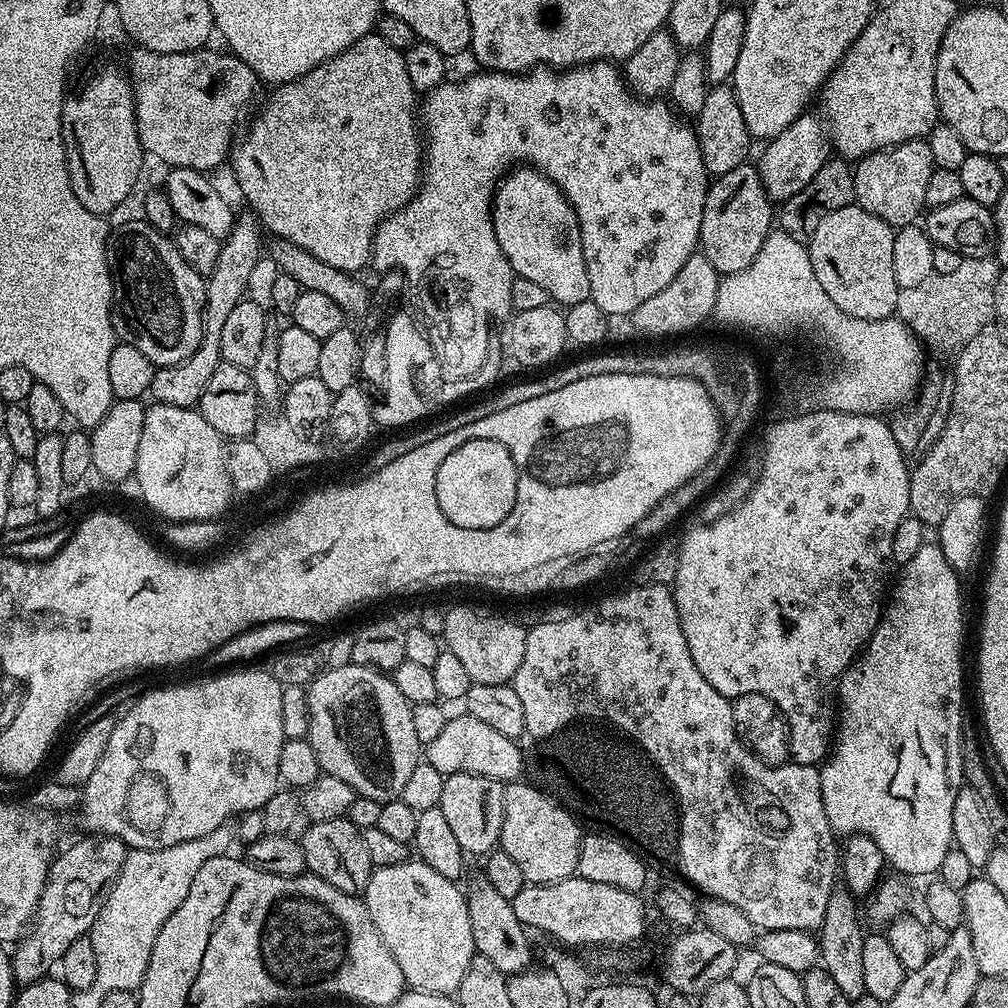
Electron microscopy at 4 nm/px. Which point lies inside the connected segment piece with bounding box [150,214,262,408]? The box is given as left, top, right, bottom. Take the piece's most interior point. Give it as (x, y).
(181, 384)

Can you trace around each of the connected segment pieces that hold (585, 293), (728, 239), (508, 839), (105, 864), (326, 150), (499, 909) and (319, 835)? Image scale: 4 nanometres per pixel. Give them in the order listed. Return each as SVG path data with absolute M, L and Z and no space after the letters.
M531 166L507 173L492 197L492 225L498 246L502 246L516 276L531 278L560 306L589 299L590 274L586 274L576 211L550 177Z
M755 163L734 166L734 170L715 177L709 183L698 248L710 258L710 266L714 266L721 277L746 270L746 266L758 258L758 250L762 250L762 242L766 242L773 228L774 202L762 186L760 170Z
M512 782L504 790L504 821L499 847L514 858L525 881L533 884L553 884L577 875L580 857L582 824L559 800L548 795L535 783Z
M88 834L85 837L76 841L61 856L59 853L49 865L48 878L40 895L39 906L33 916L33 922L17 941L15 945L17 948L13 949L10 956L12 973L15 975L14 980L17 985L33 984L36 980L43 979L49 973L47 971L50 966L53 967L59 963L62 954L70 948L70 944L91 931L109 890L121 872L122 862L125 861L125 854L128 851L127 845L113 836Z
M369 34L354 42L354 46L342 50L342 54L314 66L314 70L302 74L289 84L273 87L271 92L272 97L265 102L264 109L260 113L259 111L255 113L247 129L249 132L245 136L243 133L235 141L230 153L230 163L239 185L242 186L244 199L248 204L252 203L251 211L267 231L269 228L273 232L271 234L273 237L289 240L294 242L294 246L298 246L295 240L302 238L298 236L298 230L304 230L306 238L308 236L316 238L314 258L322 258L326 266L334 266L343 272L359 273L359 268L369 267L372 243L382 221L393 212L397 212L399 208L406 207L422 183L422 132L418 127L418 93L414 90L414 86L410 86L410 77L406 75L404 53L401 49L390 46L390 42L386 42L386 38L382 38L379 34Z
M487 878L479 879L466 888L470 930L474 934L476 952L494 962L498 970L508 978L531 969L534 962L532 962L532 948L528 945L529 933L524 924L518 922L518 914L514 914L512 901L502 898L502 894L498 894L498 890L490 886Z
M345 817L333 820L318 820L307 825L304 836L299 837L302 854L306 854L306 869L313 877L330 882L334 890L342 890L351 896L360 896L370 882L374 865L366 850L361 829L355 828Z

